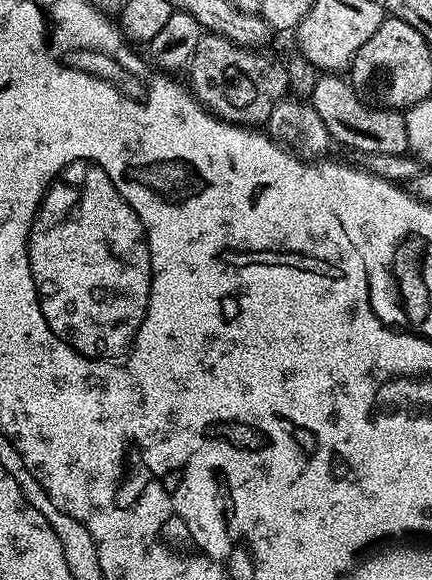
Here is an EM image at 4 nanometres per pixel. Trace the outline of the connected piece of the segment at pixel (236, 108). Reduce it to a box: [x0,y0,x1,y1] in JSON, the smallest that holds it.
[190,32,289,128]

